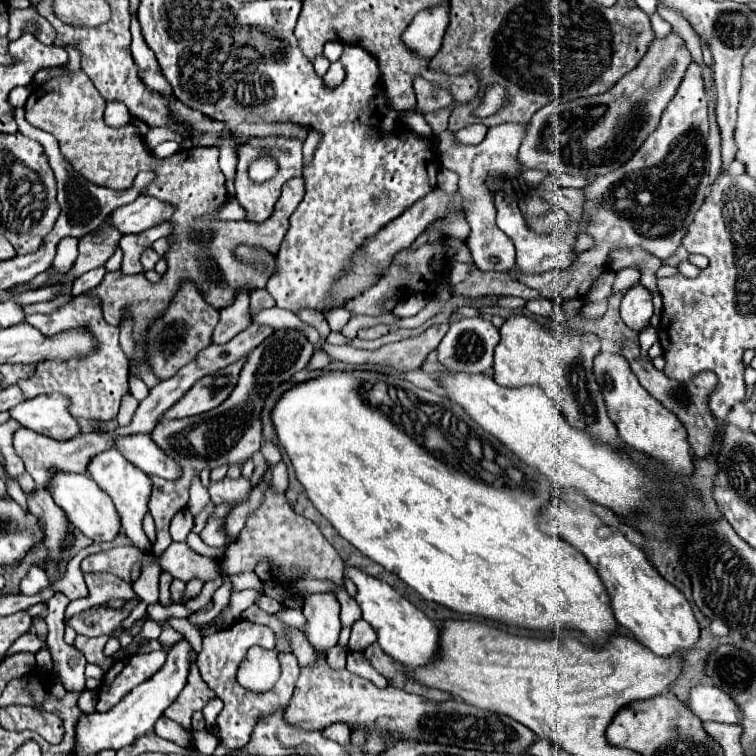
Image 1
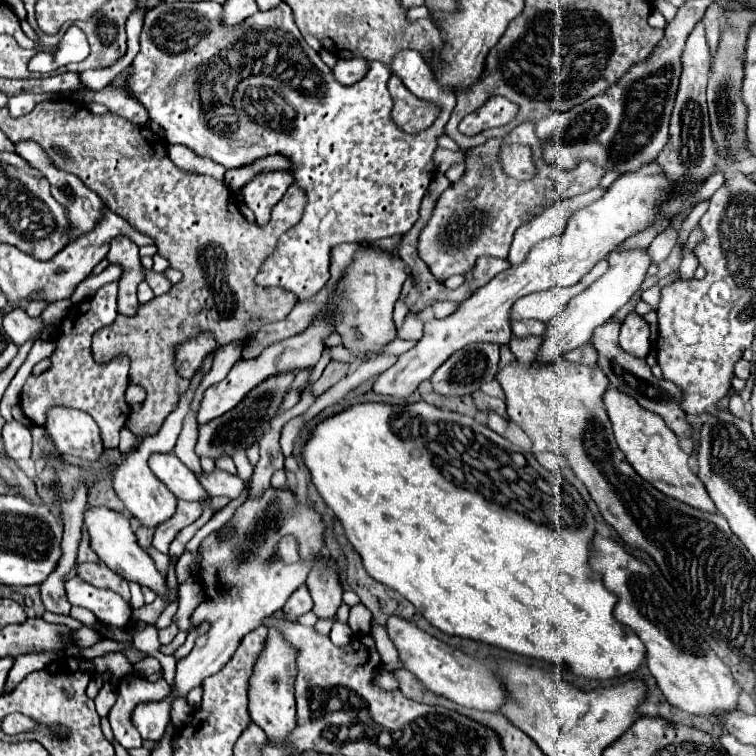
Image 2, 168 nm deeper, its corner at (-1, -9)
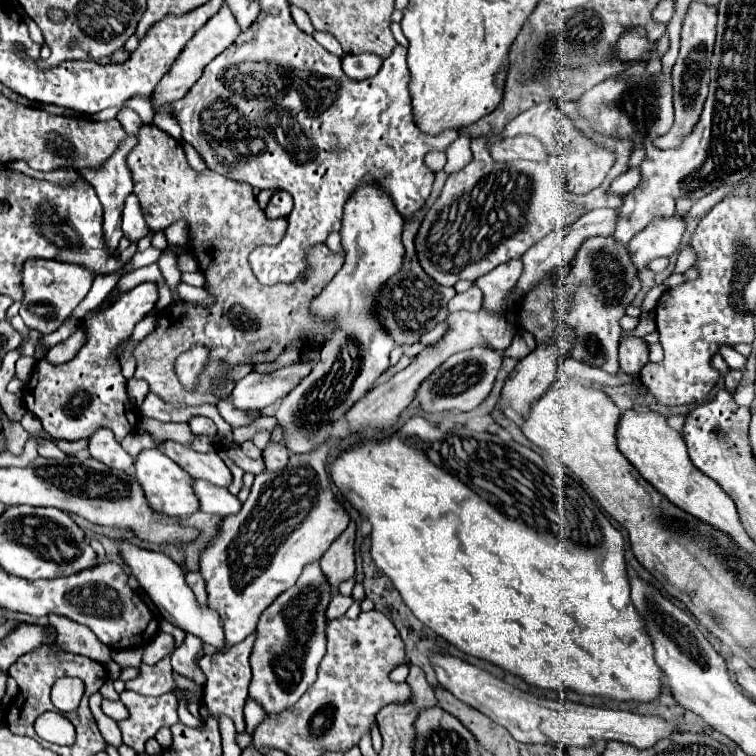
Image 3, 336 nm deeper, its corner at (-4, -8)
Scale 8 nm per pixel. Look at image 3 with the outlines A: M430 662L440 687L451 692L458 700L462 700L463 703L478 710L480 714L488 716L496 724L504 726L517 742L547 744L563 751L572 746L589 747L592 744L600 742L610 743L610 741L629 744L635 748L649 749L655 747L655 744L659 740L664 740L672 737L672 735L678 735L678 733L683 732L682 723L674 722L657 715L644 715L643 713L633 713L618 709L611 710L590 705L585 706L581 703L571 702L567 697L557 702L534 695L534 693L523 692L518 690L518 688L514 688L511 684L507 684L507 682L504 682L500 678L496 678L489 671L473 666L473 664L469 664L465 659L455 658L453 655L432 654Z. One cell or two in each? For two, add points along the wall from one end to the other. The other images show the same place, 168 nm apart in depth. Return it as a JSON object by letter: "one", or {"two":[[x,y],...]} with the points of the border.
{"A":"one"}

